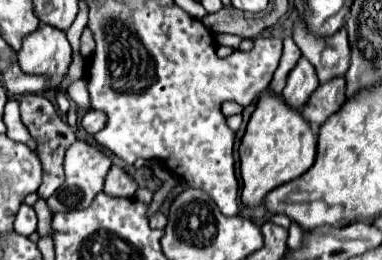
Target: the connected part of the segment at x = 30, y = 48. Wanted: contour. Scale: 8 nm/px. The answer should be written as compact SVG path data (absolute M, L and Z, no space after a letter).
M41 26L23 40L17 52L17 64L25 74L47 76L47 90L55 90L67 76L71 64L71 44L57 28Z

